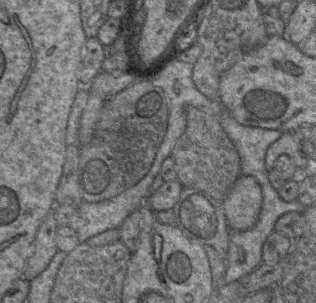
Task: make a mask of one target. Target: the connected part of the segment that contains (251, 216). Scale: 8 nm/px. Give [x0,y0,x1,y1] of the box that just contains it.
[222,175,262,229]

